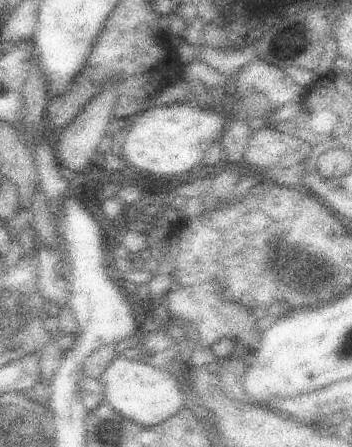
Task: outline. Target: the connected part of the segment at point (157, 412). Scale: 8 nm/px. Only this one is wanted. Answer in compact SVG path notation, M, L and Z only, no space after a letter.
M122 353L108 365L100 377L104 385L104 401L108 401L115 411L123 417L141 423L141 425L157 425L165 419L173 417L179 409L187 404L184 377L167 373L167 369L155 369L147 363L131 361Z

